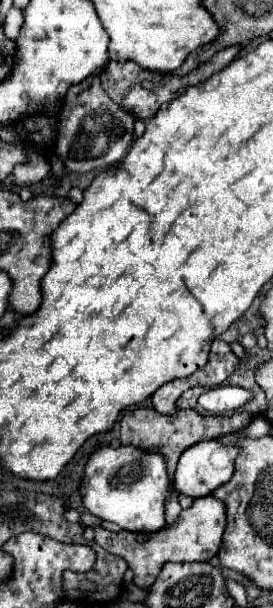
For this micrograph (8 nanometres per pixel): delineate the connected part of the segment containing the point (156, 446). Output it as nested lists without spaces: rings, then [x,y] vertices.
[[[140,407],[140,409],[134,409],[134,411],[130,411],[122,417],[122,437],[120,437],[120,441],[124,445],[134,445],[142,451],[160,453],[164,457],[166,465],[168,465],[168,475],[170,475],[170,481],[172,481],[178,457],[182,455],[184,449],[188,449],[188,447],[192,447],[200,441],[214,439],[214,437],[224,435],[224,433],[234,433],[236,429],[242,431],[250,423],[252,423],[252,415],[248,415],[248,413],[236,413],[236,415],[228,415],[228,417],[216,415],[214,417],[214,415],[200,415],[194,409],[182,409],[174,415],[162,415],[154,409]]]

